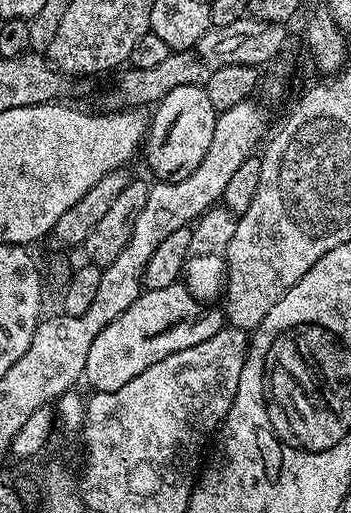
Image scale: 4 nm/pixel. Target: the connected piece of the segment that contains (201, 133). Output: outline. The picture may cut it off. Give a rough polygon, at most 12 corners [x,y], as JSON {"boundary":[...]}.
{"boundary":[[206,86],[154,104],[145,140],[154,178],[201,165],[217,112]]}

